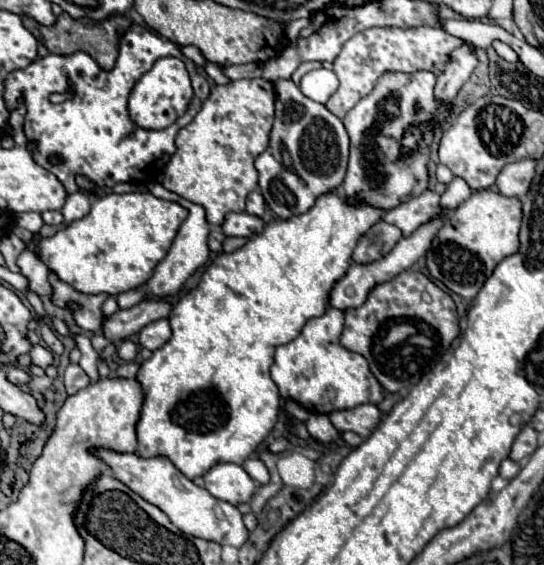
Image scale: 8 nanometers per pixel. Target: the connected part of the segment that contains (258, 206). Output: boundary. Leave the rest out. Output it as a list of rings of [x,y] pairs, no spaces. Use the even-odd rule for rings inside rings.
[[[259,191],[249,193],[249,197],[247,197],[247,209],[245,209],[245,211],[251,213],[251,215],[257,215],[257,217],[263,215],[263,211],[265,211],[265,201],[263,201],[263,195],[261,195]]]

